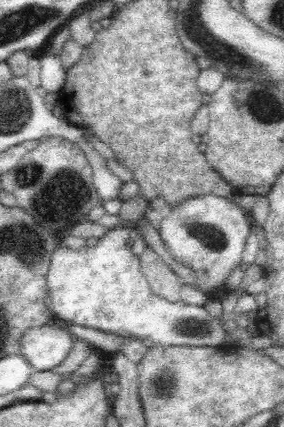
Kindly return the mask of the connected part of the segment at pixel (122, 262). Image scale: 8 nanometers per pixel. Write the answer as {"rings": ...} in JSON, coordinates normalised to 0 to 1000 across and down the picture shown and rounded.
{"rings":[[[430,532],[366,548],[331,576],[296,574],[282,585],[204,576],[176,604],[162,642],[165,689],[180,703],[180,728],[190,742],[282,763],[387,778],[394,782],[458,785],[472,796],[528,794],[560,810],[676,810],[746,813],[789,808],[799,778],[778,747],[761,747],[725,728],[718,714],[655,712],[634,703],[599,707],[535,684],[525,660],[500,642],[500,618],[486,600],[465,593],[447,574],[465,553],[465,534]]]}

